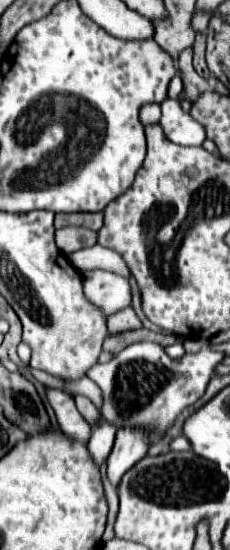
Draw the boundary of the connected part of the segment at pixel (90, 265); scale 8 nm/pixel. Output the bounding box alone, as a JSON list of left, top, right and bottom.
[68,243,130,277]

